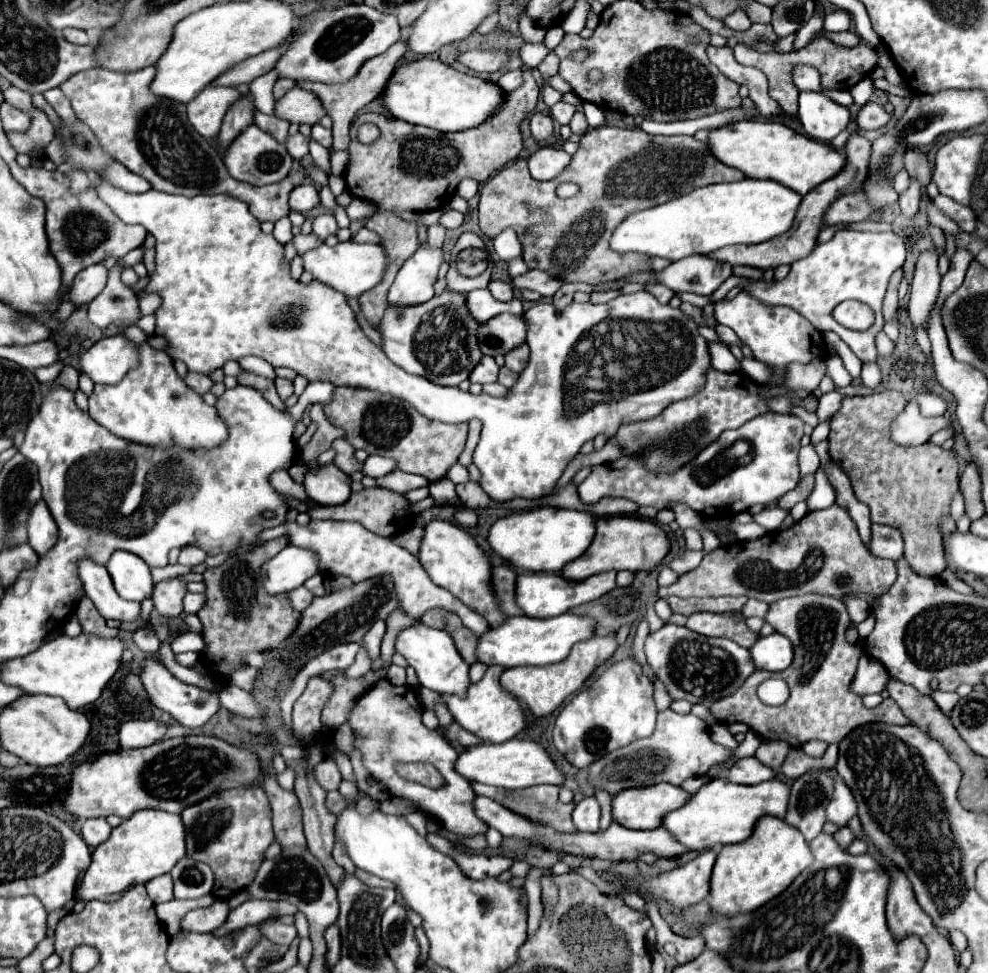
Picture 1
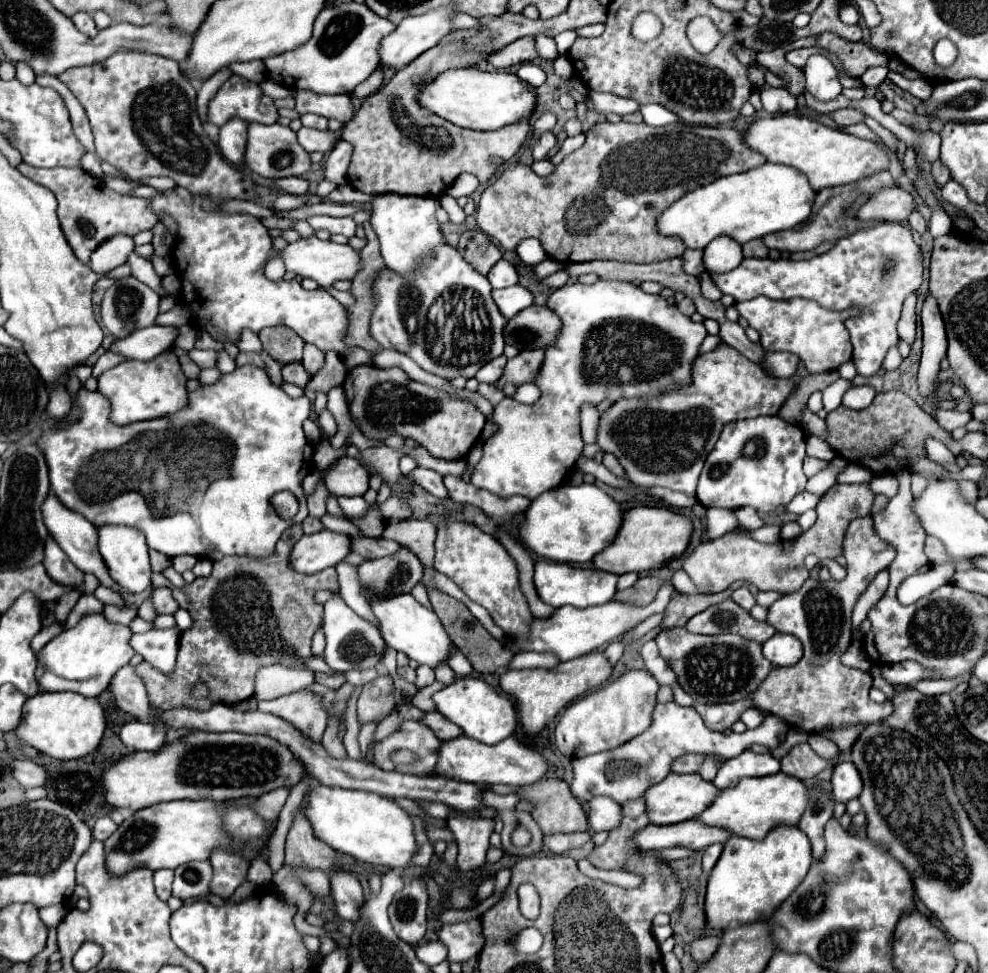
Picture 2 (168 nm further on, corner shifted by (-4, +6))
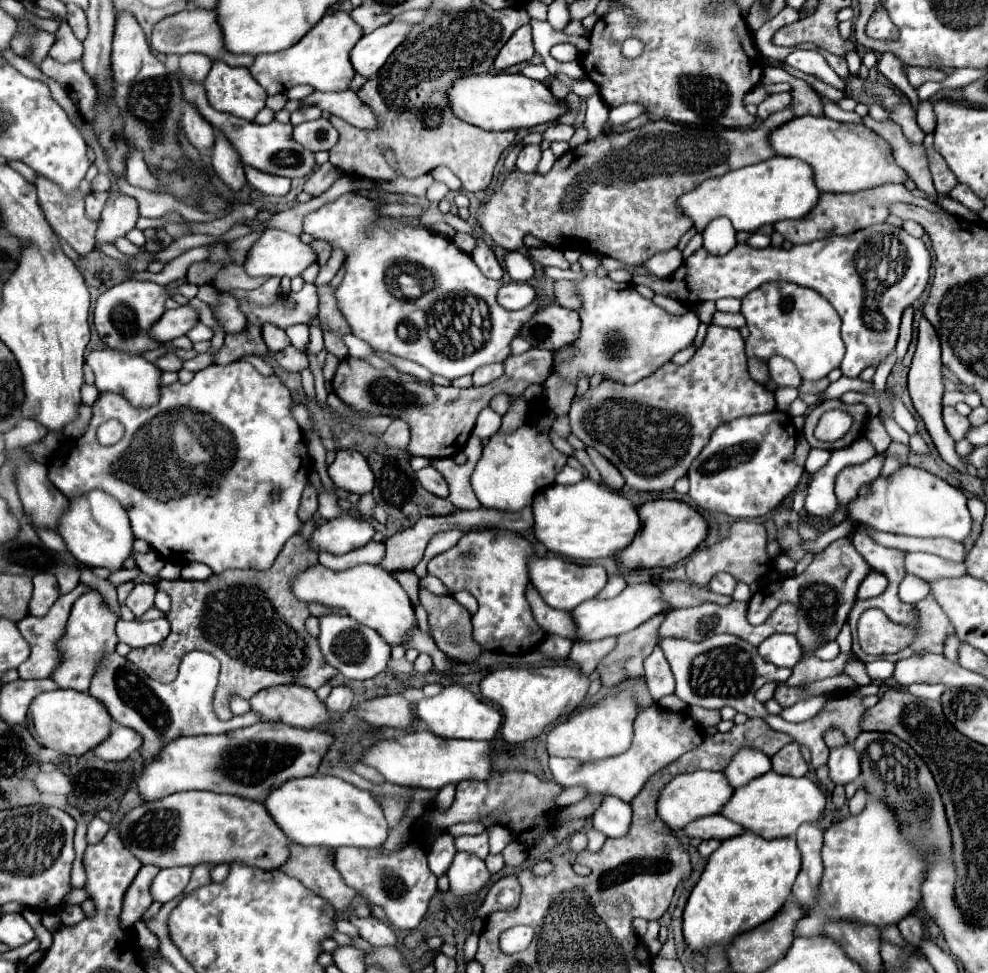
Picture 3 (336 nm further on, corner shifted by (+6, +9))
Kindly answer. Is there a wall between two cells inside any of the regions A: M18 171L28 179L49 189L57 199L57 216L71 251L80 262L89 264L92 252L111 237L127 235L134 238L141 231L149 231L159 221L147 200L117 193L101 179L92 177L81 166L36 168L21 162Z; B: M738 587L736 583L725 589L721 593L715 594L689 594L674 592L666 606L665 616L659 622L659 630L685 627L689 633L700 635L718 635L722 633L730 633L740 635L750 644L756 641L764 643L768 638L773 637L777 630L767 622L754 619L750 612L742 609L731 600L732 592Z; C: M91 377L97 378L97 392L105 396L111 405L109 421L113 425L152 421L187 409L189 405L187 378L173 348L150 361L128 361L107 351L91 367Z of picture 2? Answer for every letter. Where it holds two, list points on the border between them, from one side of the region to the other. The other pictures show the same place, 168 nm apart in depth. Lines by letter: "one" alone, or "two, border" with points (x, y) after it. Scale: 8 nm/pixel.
A: one
B: two, border (730, 598), (725, 598), (701, 610), (685, 626)
C: two, border (125, 360), (106, 369), (97, 378)

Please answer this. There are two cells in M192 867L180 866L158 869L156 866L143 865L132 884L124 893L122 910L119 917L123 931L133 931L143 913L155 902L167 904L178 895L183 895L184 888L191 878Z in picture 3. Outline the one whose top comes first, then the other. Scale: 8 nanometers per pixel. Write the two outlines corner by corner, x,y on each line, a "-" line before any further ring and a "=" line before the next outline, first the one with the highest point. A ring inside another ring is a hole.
143,865
138,874
136,874
132,884
124,893
122,910
119,917
120,927
123,931
133,931
134,924
139,922
143,913
153,903
150,894
150,885
152,884
160,869
156,866
=
180,866
160,869
150,885
150,894
155,902
167,904
178,895
183,895
184,888
191,878
192,867

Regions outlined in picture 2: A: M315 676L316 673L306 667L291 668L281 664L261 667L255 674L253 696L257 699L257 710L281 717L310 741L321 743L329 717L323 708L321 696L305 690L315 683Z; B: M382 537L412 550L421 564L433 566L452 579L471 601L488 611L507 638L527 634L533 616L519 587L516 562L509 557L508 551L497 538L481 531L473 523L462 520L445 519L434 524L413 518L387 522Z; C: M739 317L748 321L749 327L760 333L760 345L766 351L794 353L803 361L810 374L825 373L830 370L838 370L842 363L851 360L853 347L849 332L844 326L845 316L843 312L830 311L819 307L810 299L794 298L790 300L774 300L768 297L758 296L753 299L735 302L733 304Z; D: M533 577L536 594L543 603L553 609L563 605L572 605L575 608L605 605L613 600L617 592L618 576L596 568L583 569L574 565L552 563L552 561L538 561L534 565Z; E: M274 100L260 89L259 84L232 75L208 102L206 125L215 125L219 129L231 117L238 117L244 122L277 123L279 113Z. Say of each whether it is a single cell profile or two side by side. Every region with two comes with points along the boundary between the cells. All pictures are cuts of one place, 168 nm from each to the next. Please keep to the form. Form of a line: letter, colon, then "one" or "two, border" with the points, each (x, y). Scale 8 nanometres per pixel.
A: two, border (304, 690), (289, 692), (276, 698), (257, 700)
B: two, border (437, 524), (436, 536), (434, 538), (433, 565)
C: one
D: one
E: one

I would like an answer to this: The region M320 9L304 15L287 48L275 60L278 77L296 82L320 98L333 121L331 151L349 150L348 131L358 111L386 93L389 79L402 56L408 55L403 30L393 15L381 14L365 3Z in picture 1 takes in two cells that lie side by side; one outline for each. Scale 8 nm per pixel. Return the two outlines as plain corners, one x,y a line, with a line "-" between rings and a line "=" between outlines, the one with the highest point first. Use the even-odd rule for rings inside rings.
348,1
344,7
333,7
314,11
300,19
287,48
275,60
272,69
278,77
287,78
296,84
343,84
356,76
364,63
385,53
403,37
397,18
381,14
365,3
357,5
=
403,36
394,43
393,46
390,46
385,53
381,53
370,59
369,62
364,63
361,67
361,71
358,71
358,74
350,79
349,82
343,84
300,82
296,85
317,95
325,109
327,109
327,116
332,118
333,126
331,130
333,132
333,143
331,151
342,152
349,150
351,139
348,131
350,130
350,124
354,122
358,111
363,109
363,107
368,105
371,101
374,101
379,95
386,93
389,79
391,75
394,74
399,59
405,55
408,55
408,52

